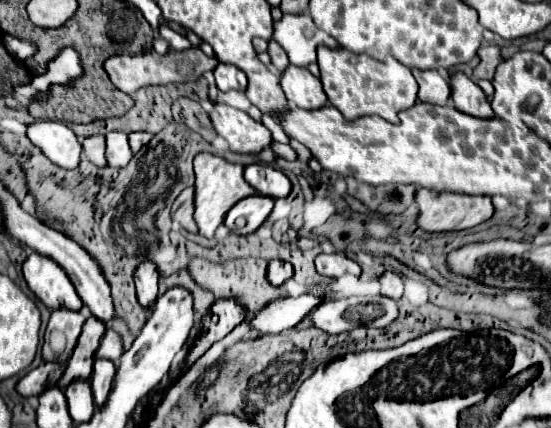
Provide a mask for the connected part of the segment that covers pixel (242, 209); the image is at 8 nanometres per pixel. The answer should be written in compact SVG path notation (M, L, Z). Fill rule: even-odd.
M255 194L255 196L249 196L247 200L239 200L239 204L235 204L235 208L231 208L231 212L227 212L227 220L223 224L231 232L247 236L265 222L265 218L271 214L271 210L273 210L273 200L269 196ZM239 216L243 216L247 220L247 224L243 228L235 226L235 220Z

